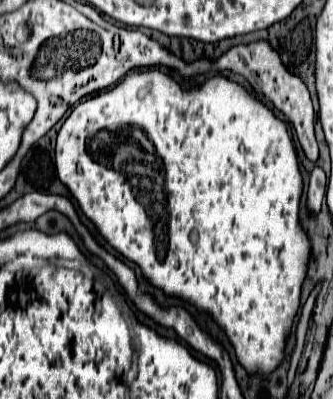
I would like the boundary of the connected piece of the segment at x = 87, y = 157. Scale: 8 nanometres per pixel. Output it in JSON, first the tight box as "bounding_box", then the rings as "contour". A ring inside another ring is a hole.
{"bounding_box":[55,70,311,374],"contour":[[[157,70],[141,74],[131,72],[115,88],[91,96],[73,108],[73,112],[67,116],[57,134],[55,164],[59,180],[71,190],[83,214],[93,220],[93,224],[105,236],[105,240],[125,258],[133,260],[153,286],[161,288],[165,294],[179,296],[179,299],[194,308],[198,315],[209,316],[219,324],[225,330],[229,342],[235,346],[237,360],[245,366],[247,372],[269,374],[279,366],[279,362],[283,360],[285,338],[291,330],[293,316],[299,310],[299,296],[307,272],[311,246],[305,232],[299,226],[299,198],[303,190],[303,178],[299,172],[295,146],[287,126],[279,118],[275,118],[275,114],[263,102],[253,98],[243,86],[223,76],[209,78],[203,86],[197,88],[183,88],[171,76],[161,74]]]}

